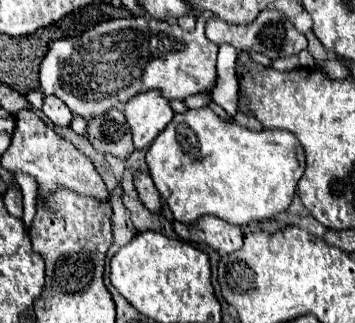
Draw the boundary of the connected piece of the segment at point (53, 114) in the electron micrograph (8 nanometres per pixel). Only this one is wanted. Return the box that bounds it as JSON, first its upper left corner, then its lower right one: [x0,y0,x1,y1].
[42,96,72,126]

